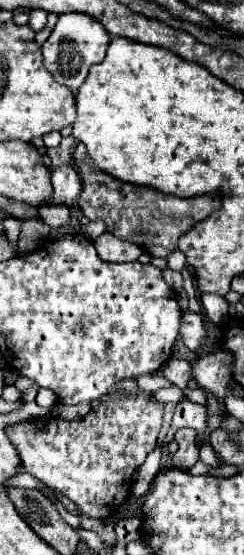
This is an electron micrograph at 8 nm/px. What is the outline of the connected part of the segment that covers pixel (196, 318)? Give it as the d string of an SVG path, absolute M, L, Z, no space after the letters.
M185 310L181 314L181 328L179 328L179 334L183 338L183 344L189 348L189 350L197 350L199 344L203 342L203 336L205 336L205 328L203 328L203 320L201 320L201 314L195 314L191 310Z

